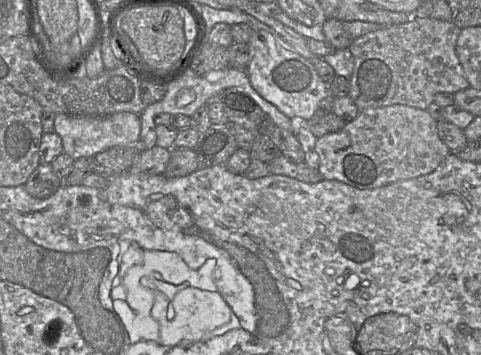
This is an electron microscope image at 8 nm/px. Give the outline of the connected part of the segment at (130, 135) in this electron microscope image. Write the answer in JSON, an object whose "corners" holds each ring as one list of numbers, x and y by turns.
{"corners":[[120,112,102,117,71,116,56,114,54,132,62,140,63,152,72,159,91,158,113,147,125,147,139,144,141,122,137,114]]}

